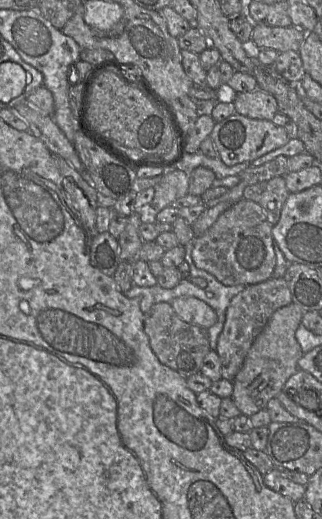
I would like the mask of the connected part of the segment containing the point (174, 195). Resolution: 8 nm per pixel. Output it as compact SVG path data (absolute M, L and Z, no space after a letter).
M176 169L163 175L162 180L154 187L152 202L149 206L143 206L143 211L139 213L142 223L157 222L157 213L187 195L188 187L188 174L184 171Z

